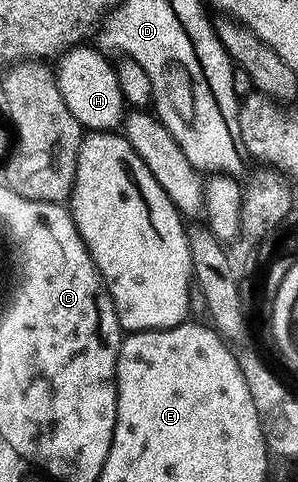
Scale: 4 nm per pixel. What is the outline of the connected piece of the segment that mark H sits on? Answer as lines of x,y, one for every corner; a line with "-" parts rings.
87,46
72,47
70,51
63,52
58,60
57,78
61,97
65,97
69,113
73,113
73,117
77,117
79,124
88,132
115,131
124,122
125,116
125,102
116,68
101,52

